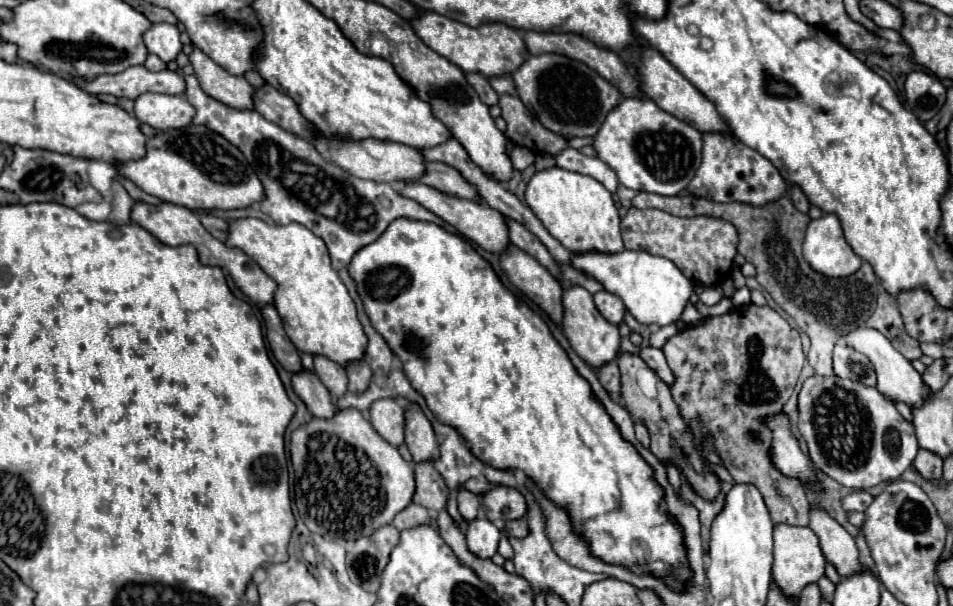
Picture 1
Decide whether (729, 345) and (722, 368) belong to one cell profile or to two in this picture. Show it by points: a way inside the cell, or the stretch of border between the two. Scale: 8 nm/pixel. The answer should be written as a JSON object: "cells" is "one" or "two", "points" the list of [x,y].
{"cells":"one","points":[[728,377]]}

